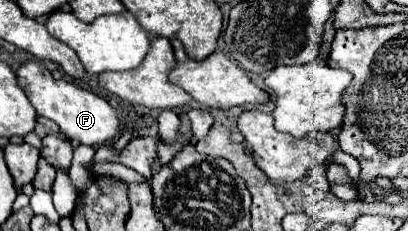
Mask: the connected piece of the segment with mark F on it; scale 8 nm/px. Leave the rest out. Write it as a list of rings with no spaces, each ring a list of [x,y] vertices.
[[[42,61],[24,63],[16,75],[18,75],[18,85],[24,87],[24,93],[28,95],[36,113],[46,119],[52,119],[70,141],[76,141],[80,145],[90,145],[96,149],[104,143],[114,141],[120,135],[122,125],[118,121],[114,107],[110,107],[102,97],[82,87],[76,87],[66,79],[54,79]]]

